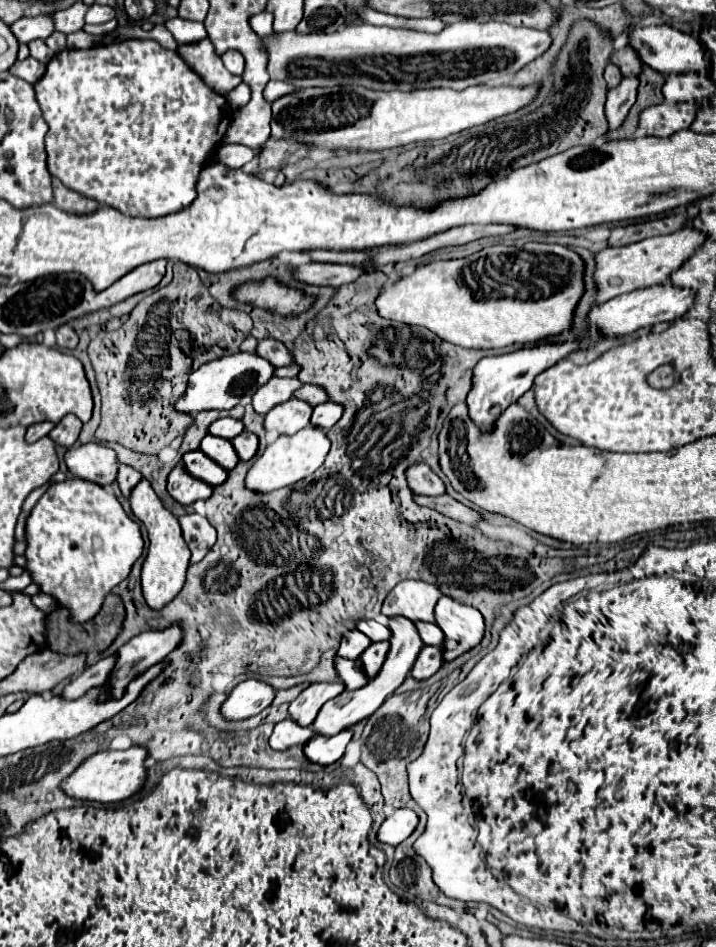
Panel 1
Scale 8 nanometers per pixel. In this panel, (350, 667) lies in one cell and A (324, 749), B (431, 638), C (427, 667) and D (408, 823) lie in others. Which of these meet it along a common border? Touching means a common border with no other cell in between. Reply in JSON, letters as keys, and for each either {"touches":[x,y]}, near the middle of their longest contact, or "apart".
{"A":"apart","B":"apart","C":"apart","D":"apart"}

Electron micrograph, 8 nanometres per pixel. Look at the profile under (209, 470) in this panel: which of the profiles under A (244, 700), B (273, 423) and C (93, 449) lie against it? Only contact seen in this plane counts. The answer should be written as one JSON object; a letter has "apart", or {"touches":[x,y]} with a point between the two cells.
{"A":"apart","B":"apart","C":"apart"}

